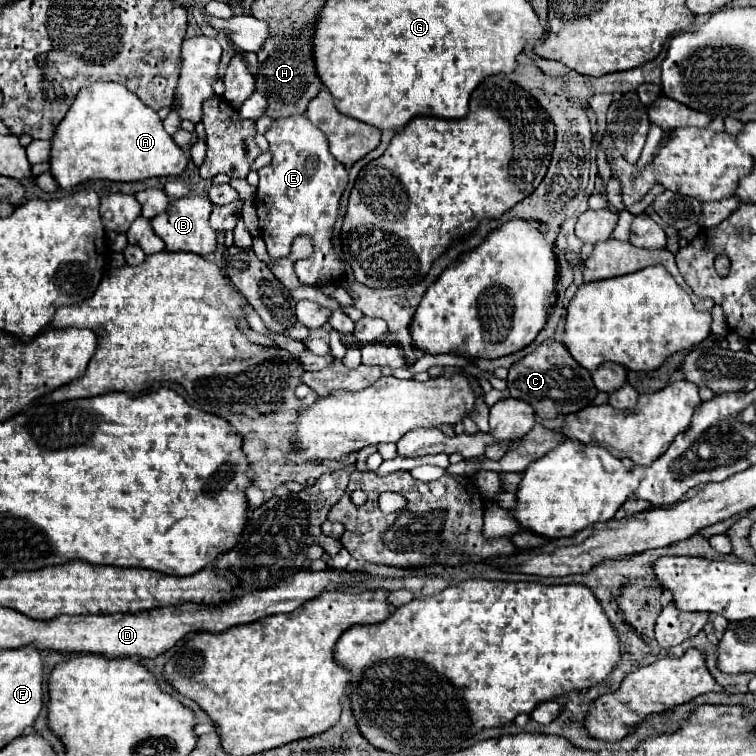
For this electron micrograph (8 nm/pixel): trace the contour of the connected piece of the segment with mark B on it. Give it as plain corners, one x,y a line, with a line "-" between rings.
185,196
179,200
171,200
171,206
151,220
155,234
165,242
169,252
193,252
199,256
207,256
217,246
217,234
209,228
209,214
213,204
205,196

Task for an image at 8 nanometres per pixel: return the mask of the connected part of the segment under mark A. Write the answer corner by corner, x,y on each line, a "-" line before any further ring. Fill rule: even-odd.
93,82
79,90
65,118
59,122
51,138
49,166
51,176
57,180
57,184
65,190
71,190
87,180
137,182
153,176
179,176
187,166
187,156
165,132
157,112
147,108
135,94
131,94
117,82

